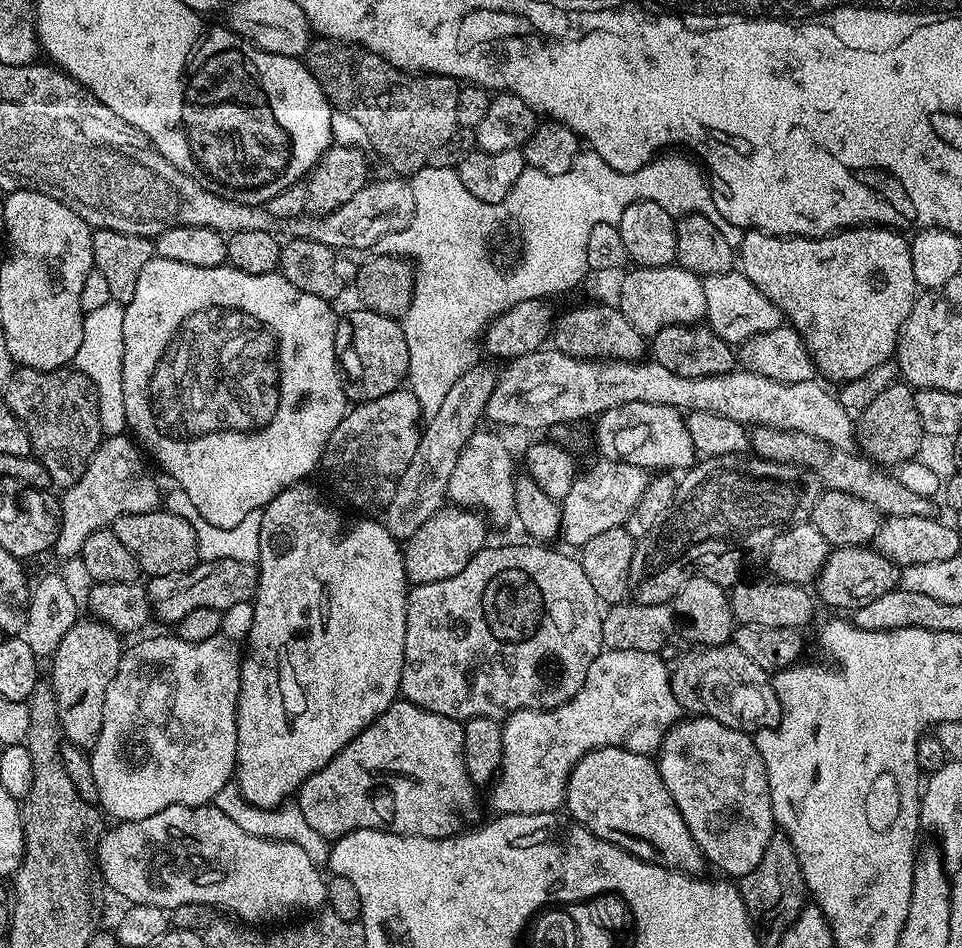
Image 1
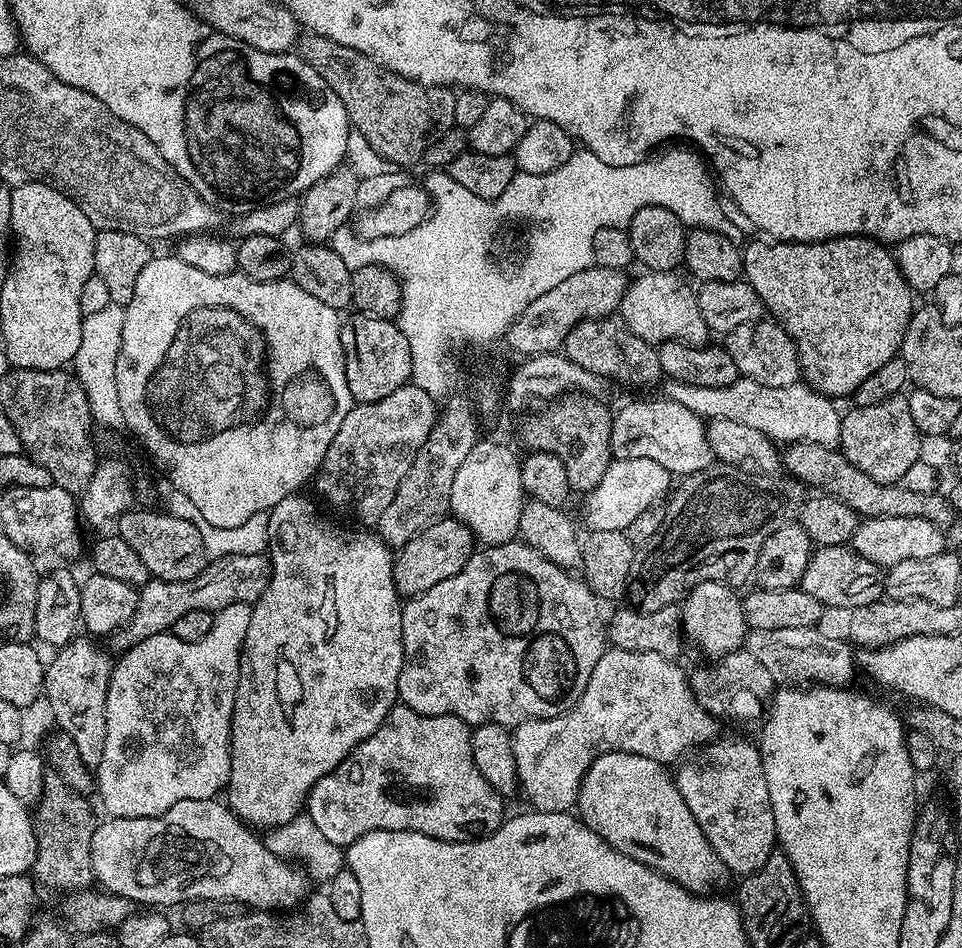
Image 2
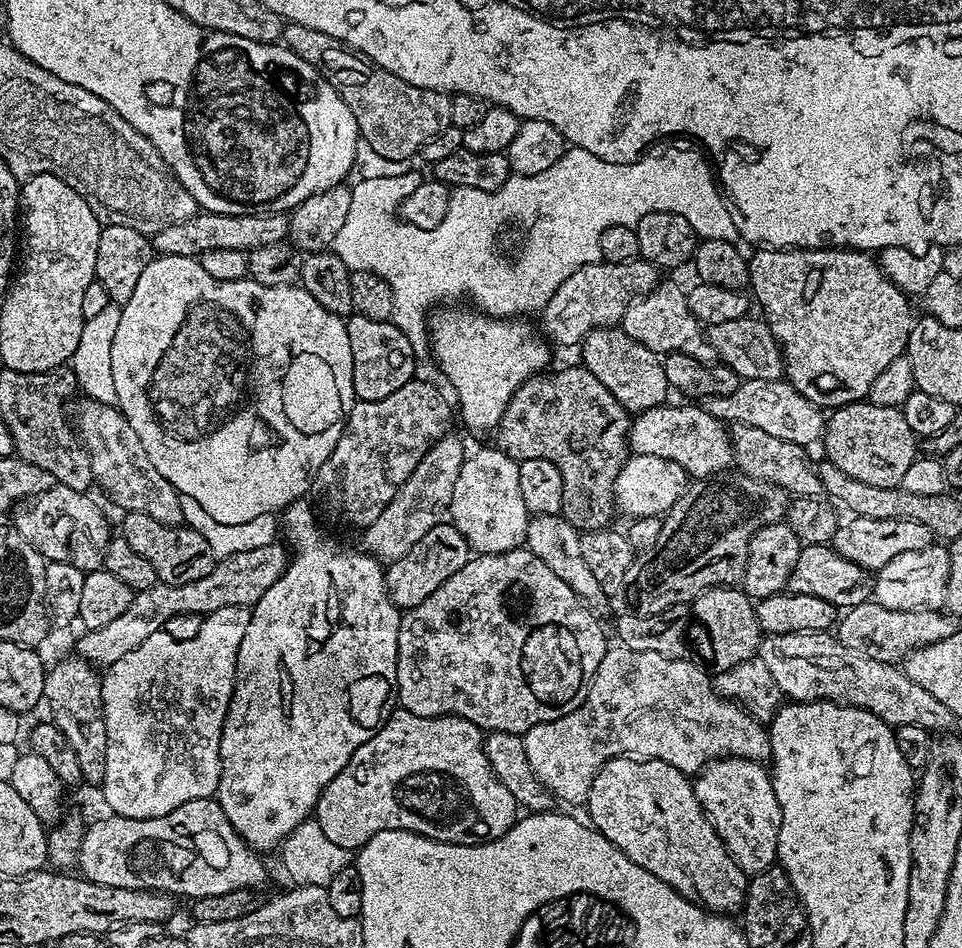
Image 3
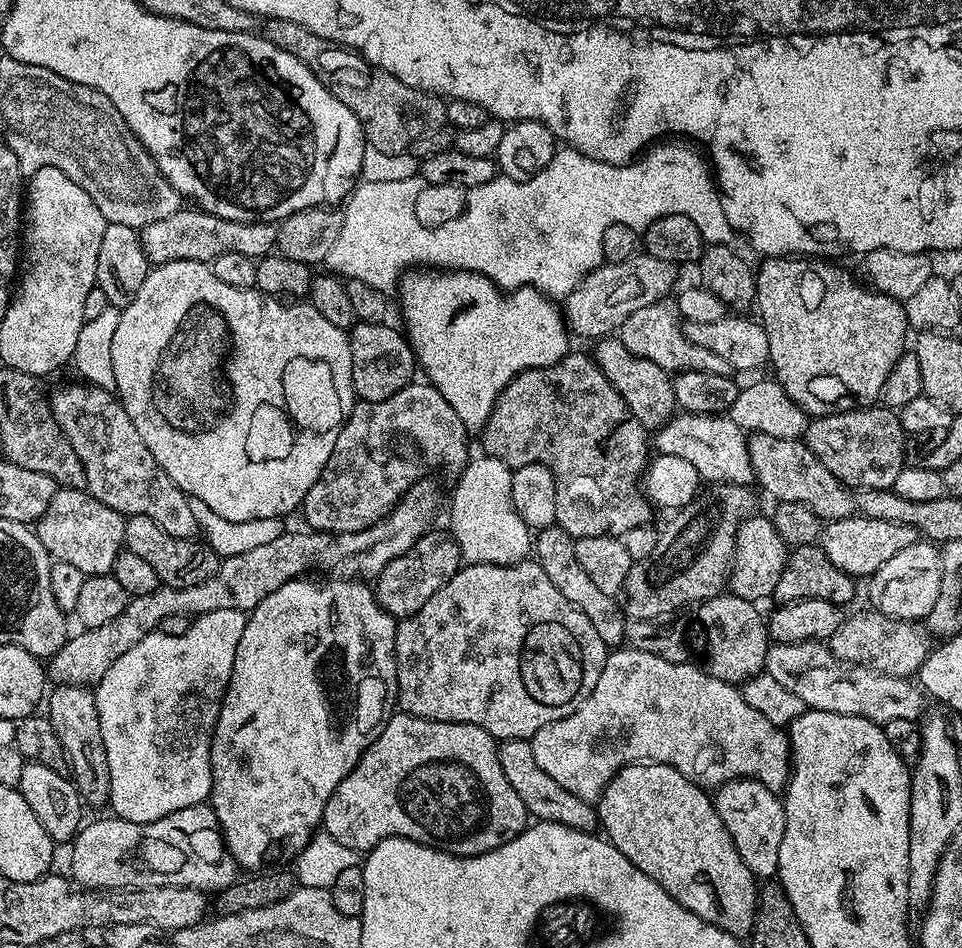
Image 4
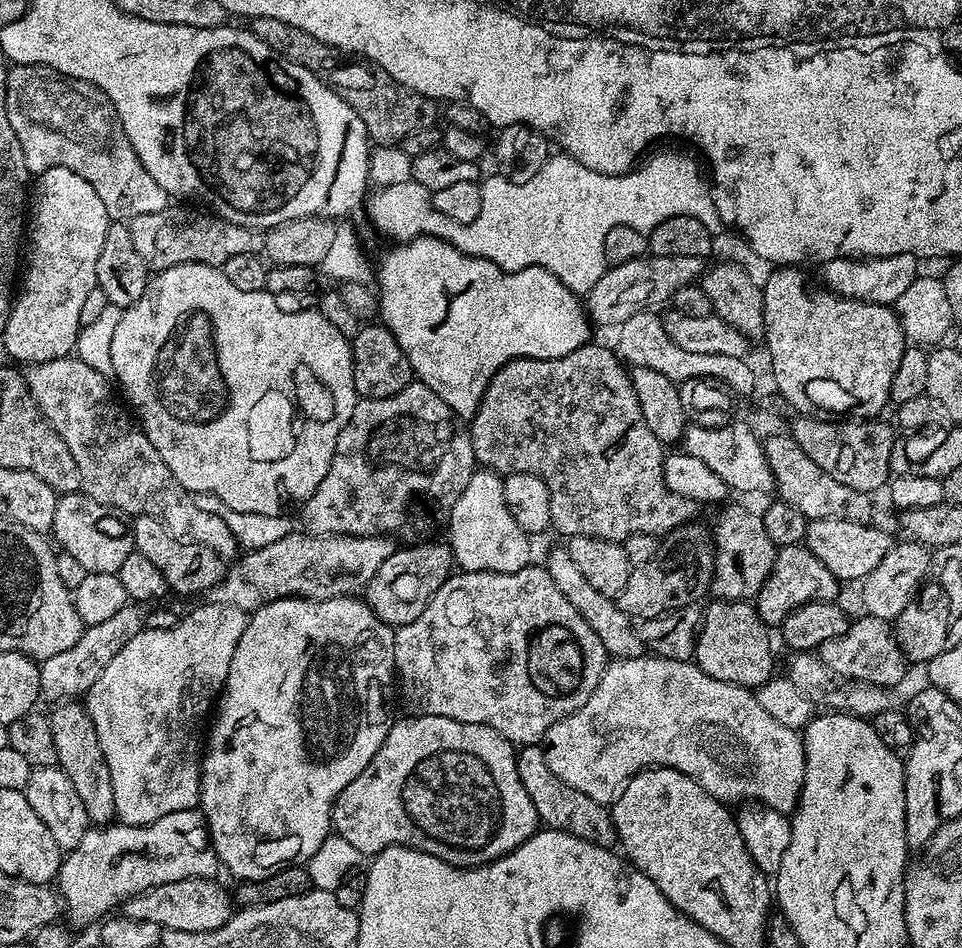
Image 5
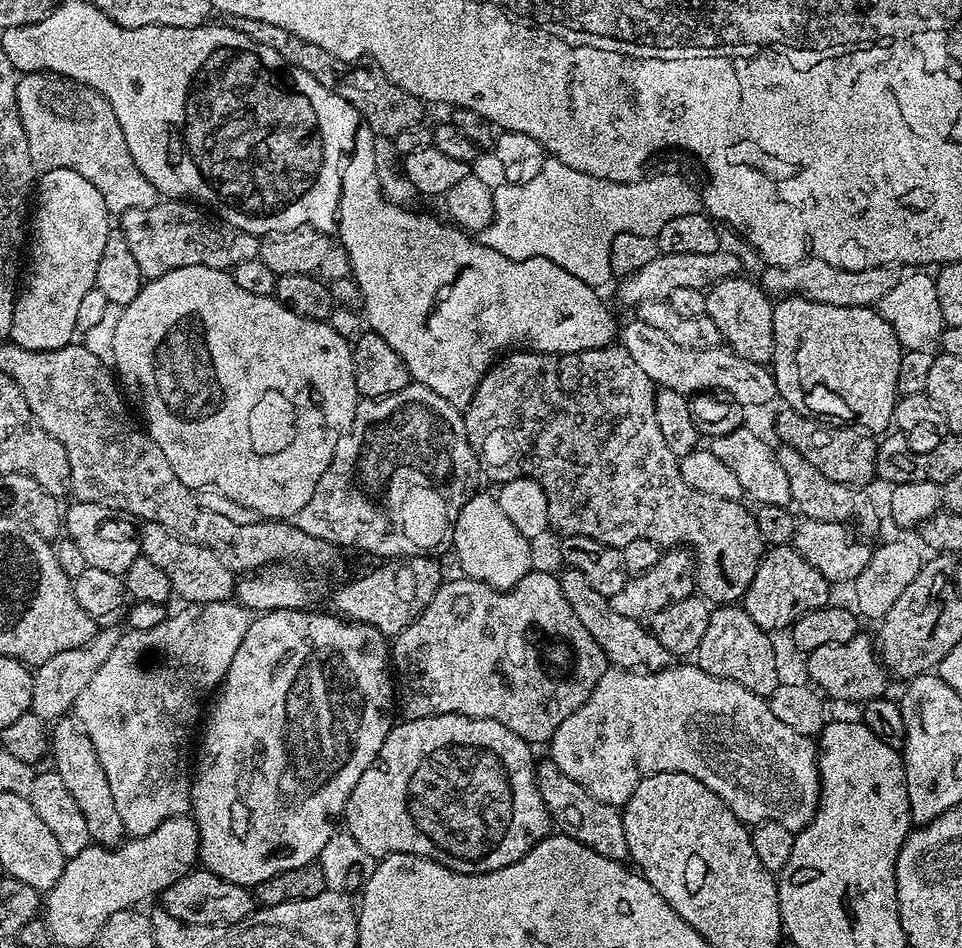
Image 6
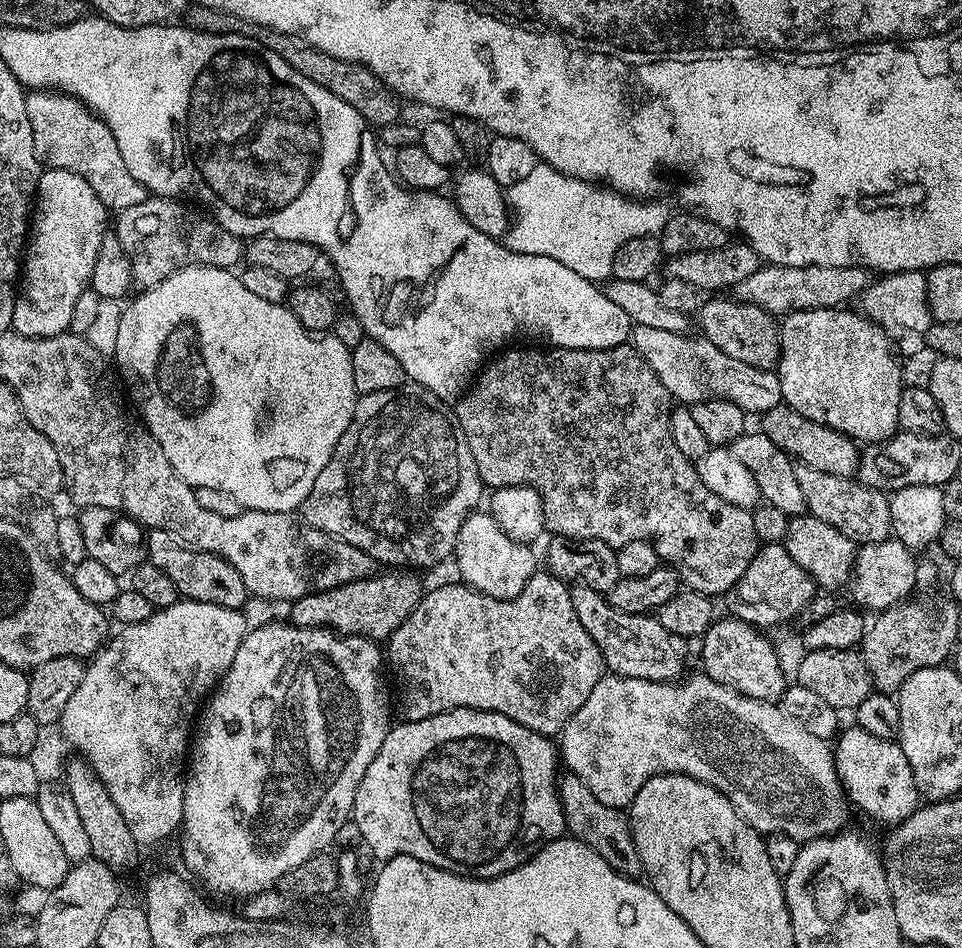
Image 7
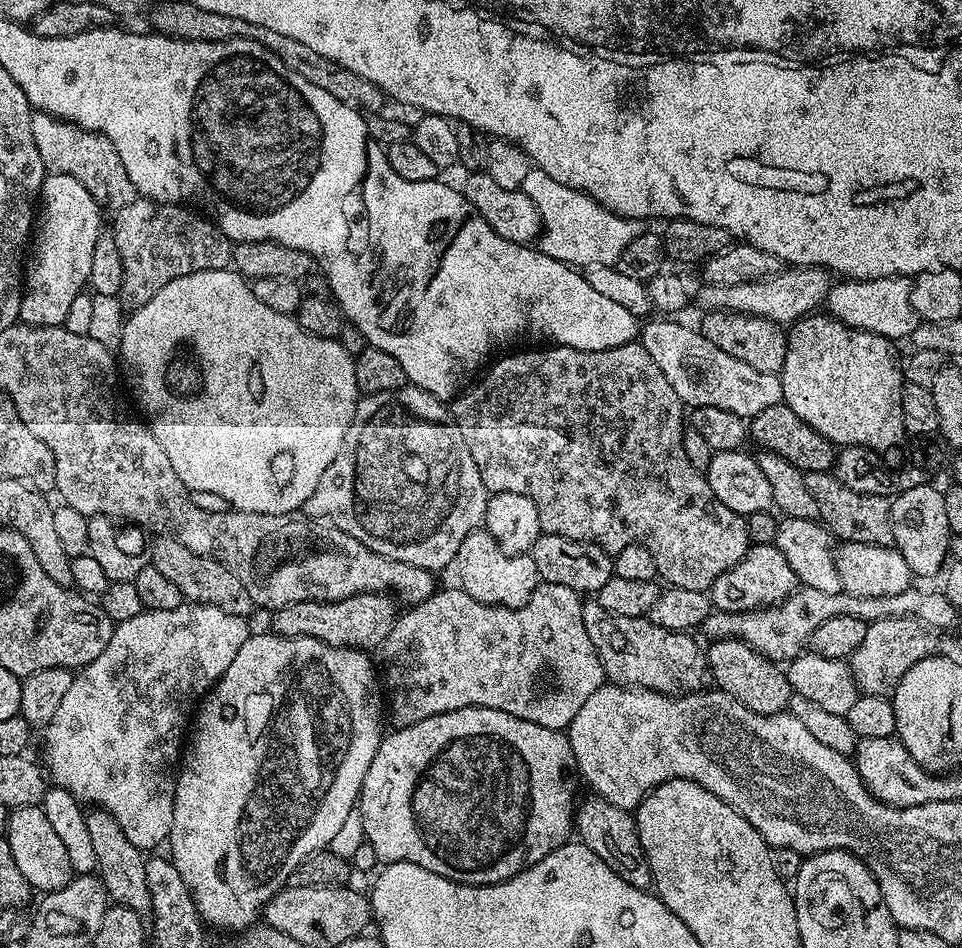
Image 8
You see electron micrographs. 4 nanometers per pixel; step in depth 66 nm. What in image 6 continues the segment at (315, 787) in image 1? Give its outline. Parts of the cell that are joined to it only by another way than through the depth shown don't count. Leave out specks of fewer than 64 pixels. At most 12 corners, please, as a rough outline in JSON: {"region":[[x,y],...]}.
{"region":[[393,723],[343,827],[471,876],[554,832],[533,745]]}

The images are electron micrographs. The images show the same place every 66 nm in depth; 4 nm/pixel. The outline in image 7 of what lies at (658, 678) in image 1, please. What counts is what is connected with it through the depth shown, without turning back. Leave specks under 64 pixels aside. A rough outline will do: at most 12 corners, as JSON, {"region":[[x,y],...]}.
{"region":[[703,674],[604,675],[558,737],[611,808],[714,786],[761,834],[837,835],[833,745]]}

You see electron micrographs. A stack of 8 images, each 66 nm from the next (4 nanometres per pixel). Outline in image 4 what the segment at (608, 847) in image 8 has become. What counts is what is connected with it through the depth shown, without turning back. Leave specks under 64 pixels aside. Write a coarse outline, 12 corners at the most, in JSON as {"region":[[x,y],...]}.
{"region":[[499,741],[498,762],[529,817],[583,832],[595,807],[538,766],[529,741]]}

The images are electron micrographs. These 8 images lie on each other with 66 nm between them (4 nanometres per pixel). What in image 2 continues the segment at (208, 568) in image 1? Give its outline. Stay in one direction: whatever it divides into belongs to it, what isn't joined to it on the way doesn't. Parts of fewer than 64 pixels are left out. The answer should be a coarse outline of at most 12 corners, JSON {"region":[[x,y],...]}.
{"region":[[264,554],[217,556],[186,582],[149,579],[134,618],[112,633],[123,654],[190,610],[255,605]]}

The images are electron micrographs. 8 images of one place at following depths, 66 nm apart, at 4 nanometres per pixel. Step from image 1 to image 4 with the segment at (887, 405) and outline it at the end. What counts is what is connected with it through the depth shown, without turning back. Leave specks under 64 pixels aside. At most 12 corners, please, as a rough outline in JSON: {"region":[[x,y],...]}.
{"region":[[891,408],[809,419],[802,437],[849,489],[891,489],[906,433]]}

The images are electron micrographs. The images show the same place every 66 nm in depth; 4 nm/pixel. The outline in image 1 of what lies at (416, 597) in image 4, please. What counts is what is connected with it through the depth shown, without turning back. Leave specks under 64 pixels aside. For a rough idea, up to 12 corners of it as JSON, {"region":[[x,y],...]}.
{"region":[[440,508],[403,545],[409,585],[454,578],[486,546],[479,511]]}

